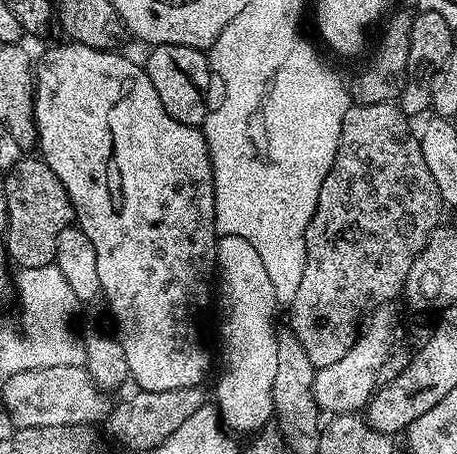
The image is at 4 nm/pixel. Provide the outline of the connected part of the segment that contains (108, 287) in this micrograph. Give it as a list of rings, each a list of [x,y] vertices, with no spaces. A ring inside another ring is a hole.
[[[73,40],[63,41],[63,46],[54,46],[42,59],[39,60],[38,66],[36,62],[36,73],[34,76],[34,119],[38,124],[38,140],[36,143],[37,153],[42,161],[48,164],[48,168],[52,172],[56,172],[56,178],[60,180],[60,184],[64,184],[64,188],[70,197],[70,203],[74,209],[74,222],[78,229],[84,232],[84,236],[88,236],[88,240],[92,240],[92,248],[96,248],[96,273],[100,276],[100,284],[102,285],[101,296],[108,307],[109,313],[114,313],[114,322],[118,325],[116,337],[119,344],[123,346],[124,357],[127,360],[127,368],[129,377],[133,385],[140,390],[148,392],[168,392],[172,388],[188,388],[189,386],[202,386],[205,383],[206,373],[210,370],[210,354],[206,351],[206,342],[202,339],[202,330],[198,327],[198,310],[197,306],[202,306],[206,301],[212,298],[212,275],[216,270],[216,259],[218,256],[218,238],[214,228],[214,173],[212,172],[212,160],[208,152],[208,144],[206,143],[206,135],[202,133],[197,126],[189,126],[188,124],[180,124],[180,120],[172,120],[172,116],[168,116],[168,112],[164,112],[164,104],[160,104],[160,96],[156,96],[156,88],[152,88],[152,80],[148,80],[145,69],[141,65],[138,66],[130,58],[118,54],[122,52],[111,52],[109,50],[97,50],[96,48],[88,48],[84,44]]]

